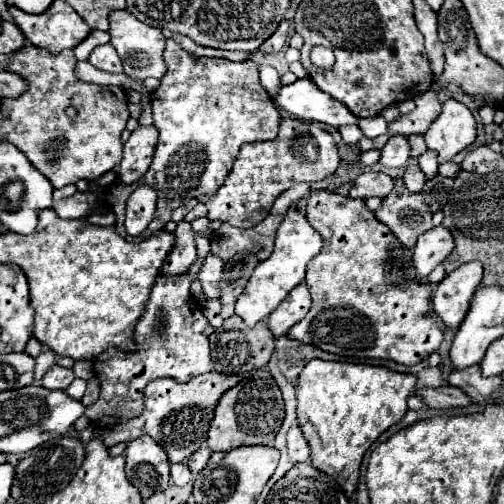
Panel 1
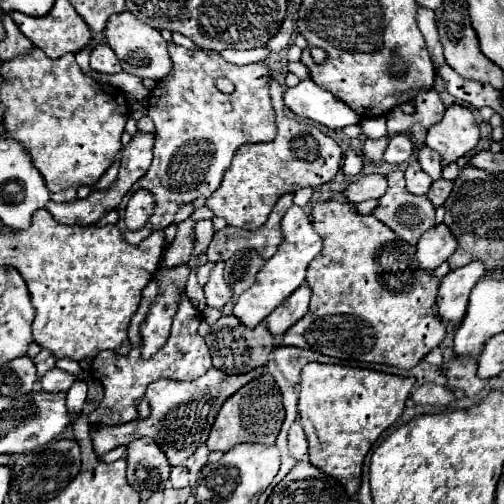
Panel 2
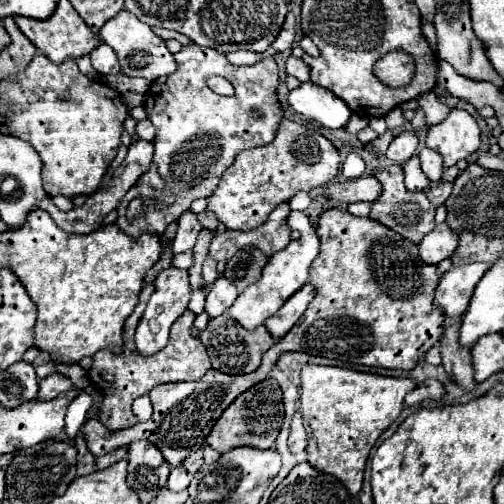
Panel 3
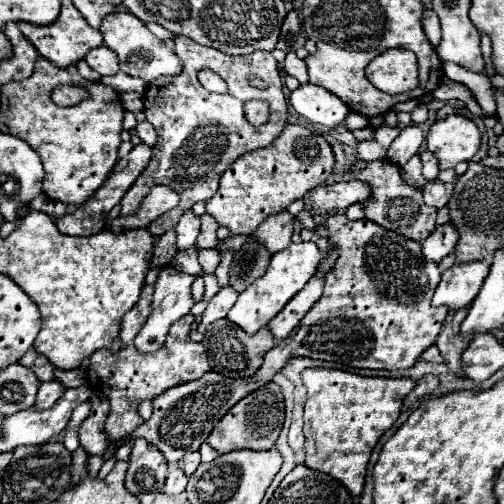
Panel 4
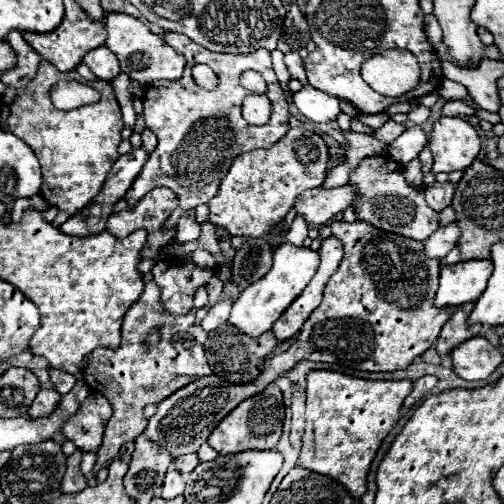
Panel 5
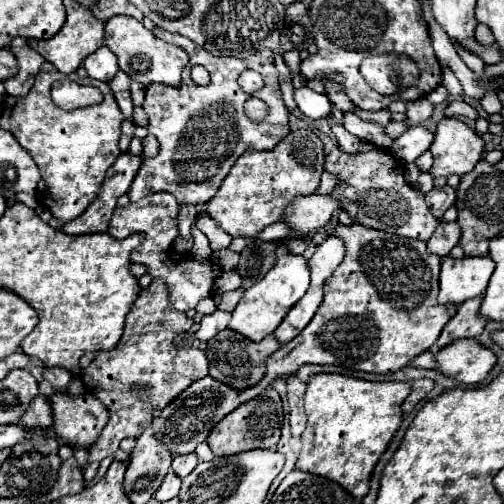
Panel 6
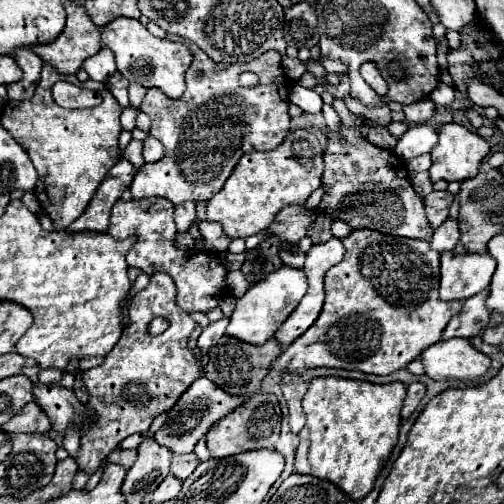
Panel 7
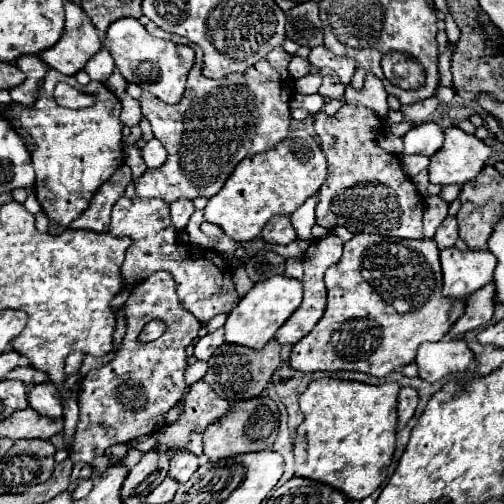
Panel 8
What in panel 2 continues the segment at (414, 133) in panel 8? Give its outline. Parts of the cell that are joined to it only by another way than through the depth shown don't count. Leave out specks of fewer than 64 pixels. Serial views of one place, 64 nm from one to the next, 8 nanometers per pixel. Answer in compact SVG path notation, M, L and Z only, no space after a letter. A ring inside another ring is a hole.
M396 134L392 136L386 152L384 152L384 162L392 164L392 166L400 166L404 162L408 162L414 154L414 142L410 136L406 134Z

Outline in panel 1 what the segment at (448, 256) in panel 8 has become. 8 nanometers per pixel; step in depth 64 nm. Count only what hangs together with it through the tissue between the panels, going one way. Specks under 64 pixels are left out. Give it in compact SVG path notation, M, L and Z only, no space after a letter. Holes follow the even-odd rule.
M468 262L456 268L454 272L446 274L446 278L436 286L432 308L452 330L462 324L470 308L472 294L484 276L482 270L484 268L480 262Z

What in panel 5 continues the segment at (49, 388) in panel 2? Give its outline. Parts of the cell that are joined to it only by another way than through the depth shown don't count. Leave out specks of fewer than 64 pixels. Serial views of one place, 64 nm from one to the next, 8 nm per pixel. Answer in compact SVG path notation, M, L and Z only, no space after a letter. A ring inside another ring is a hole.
M42 388L40 392L38 392L38 396L36 396L36 400L32 402L32 406L28 408L28 416L30 418L40 418L40 416L50 416L54 410L56 410L56 406L58 406L58 402L60 402L60 394L54 390L54 388Z

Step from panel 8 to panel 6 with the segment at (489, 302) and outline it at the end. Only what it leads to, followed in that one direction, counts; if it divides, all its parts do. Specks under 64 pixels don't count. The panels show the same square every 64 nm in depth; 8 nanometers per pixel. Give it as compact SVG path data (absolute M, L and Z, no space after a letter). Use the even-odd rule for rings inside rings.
M482 296L470 298L464 304L460 304L456 316L444 326L434 348L442 348L456 338L478 338L486 326L484 316L480 316L480 304Z

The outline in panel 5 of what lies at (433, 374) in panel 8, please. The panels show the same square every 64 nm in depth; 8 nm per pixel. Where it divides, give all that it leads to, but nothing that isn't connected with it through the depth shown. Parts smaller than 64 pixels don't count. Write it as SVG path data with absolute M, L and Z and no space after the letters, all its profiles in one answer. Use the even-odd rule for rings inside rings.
M482 336L458 344L450 352L452 368L462 380L486 380L500 364L502 354Z

